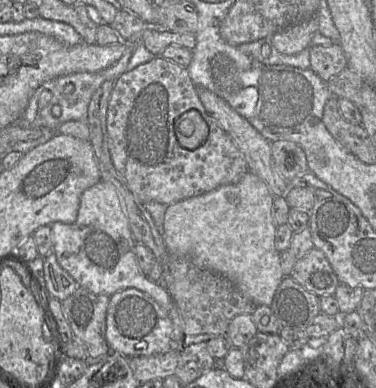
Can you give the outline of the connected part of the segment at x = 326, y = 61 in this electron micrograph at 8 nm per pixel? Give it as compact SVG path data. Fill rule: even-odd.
M317 45L310 52L310 69L322 80L328 81L348 67L347 58L341 45Z

